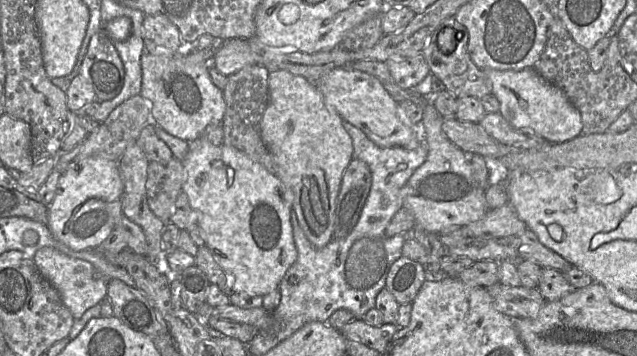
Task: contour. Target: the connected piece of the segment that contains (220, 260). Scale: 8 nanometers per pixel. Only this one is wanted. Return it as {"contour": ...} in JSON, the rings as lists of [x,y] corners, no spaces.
{"contour":[[[202,137],[189,143],[183,165],[186,179],[182,191],[197,213],[197,224],[203,233],[205,246],[229,278],[233,293],[263,297],[278,289],[285,273],[298,257],[290,221],[293,192],[275,174],[244,152],[224,144],[215,146]]]}

